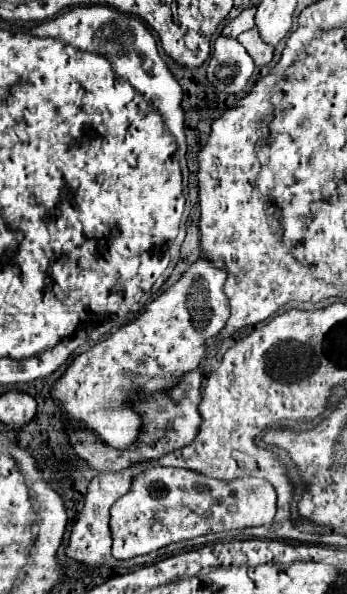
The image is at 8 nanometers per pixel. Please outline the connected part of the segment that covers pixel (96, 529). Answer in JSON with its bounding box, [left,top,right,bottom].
[67,461,155,567]

